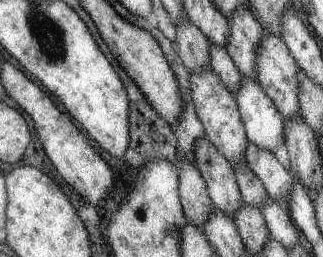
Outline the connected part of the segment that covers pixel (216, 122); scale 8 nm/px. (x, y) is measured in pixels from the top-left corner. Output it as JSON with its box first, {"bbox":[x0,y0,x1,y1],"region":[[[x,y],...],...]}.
{"bbox":[189,69,248,167],"region":[[[204,69],[199,73],[189,74],[189,87],[191,87],[191,99],[195,105],[195,111],[203,124],[206,138],[217,147],[217,151],[235,167],[245,161],[245,149],[248,139],[245,127],[240,117],[238,103],[233,93],[221,83],[212,69]]]}

